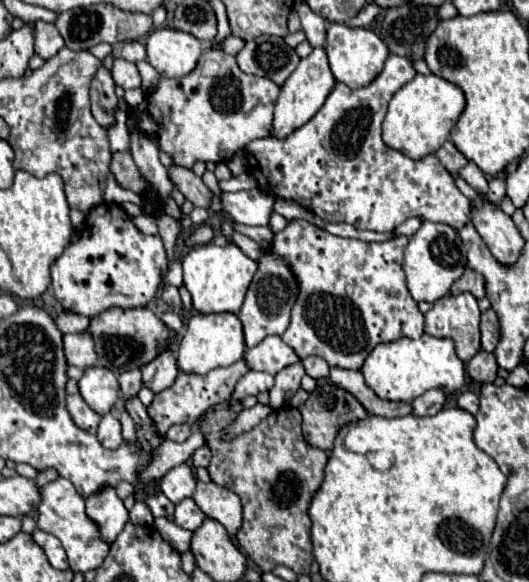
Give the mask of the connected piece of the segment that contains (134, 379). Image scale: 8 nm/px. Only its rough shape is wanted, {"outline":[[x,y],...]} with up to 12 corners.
{"outline":[[141,371],[119,375],[121,401],[137,397],[141,389]]}

